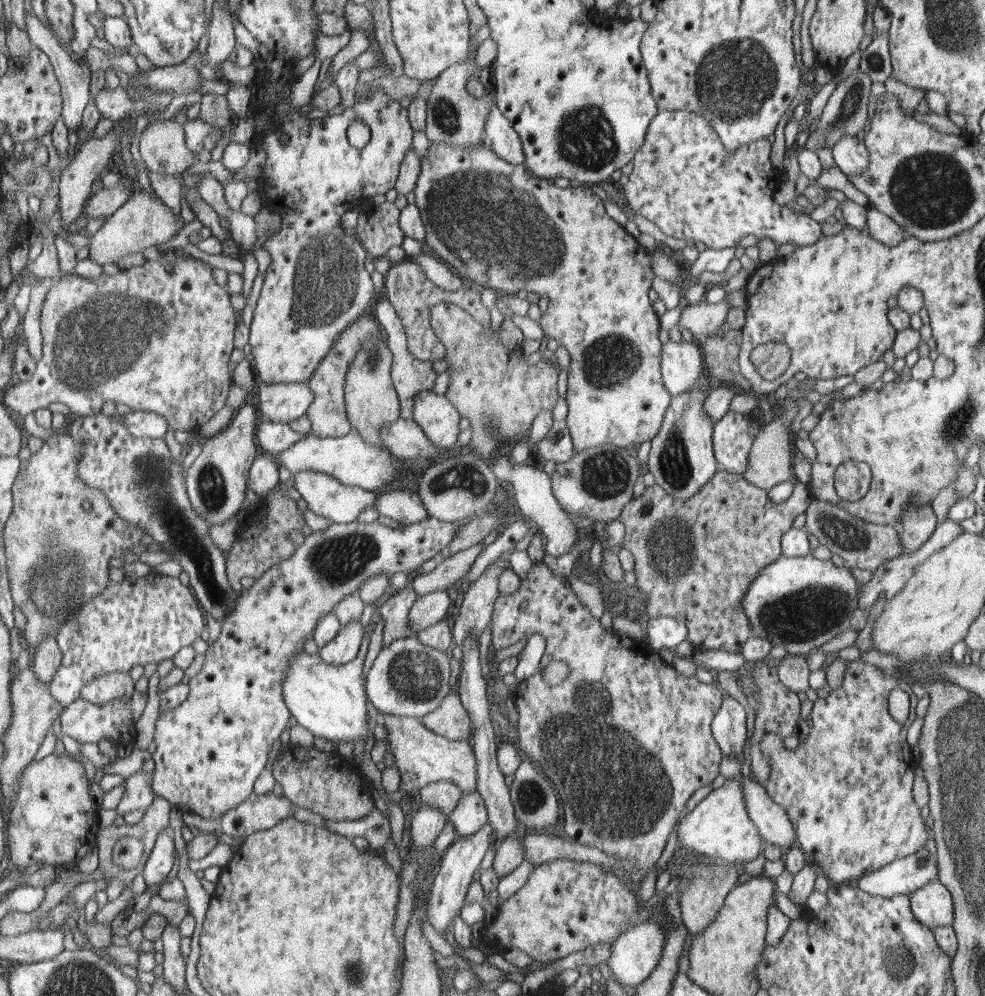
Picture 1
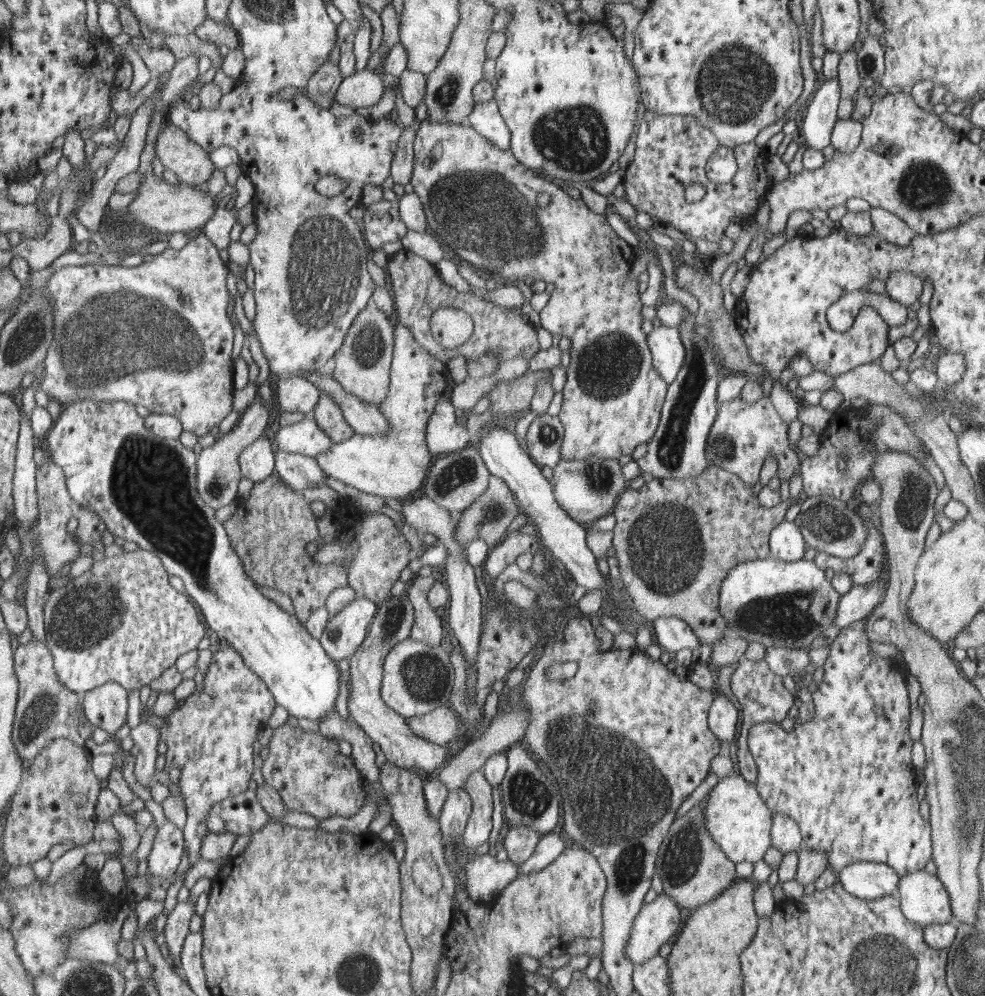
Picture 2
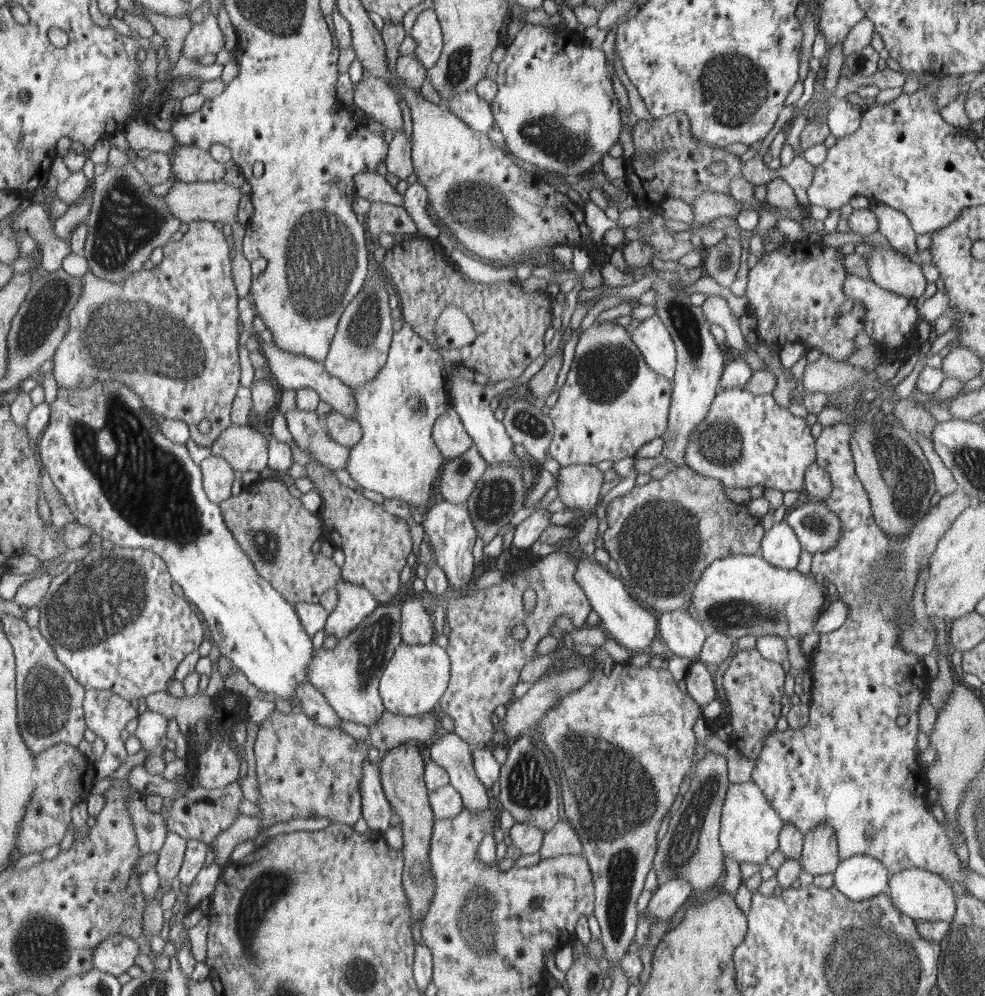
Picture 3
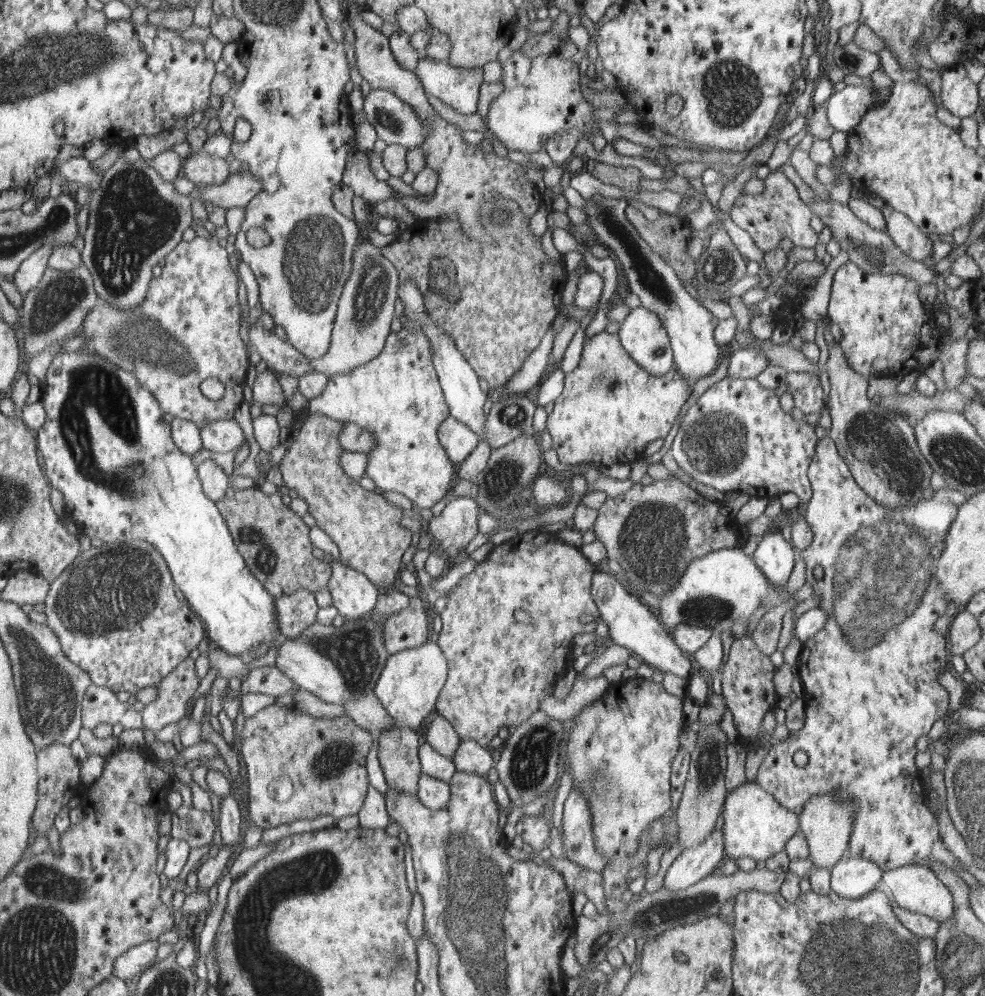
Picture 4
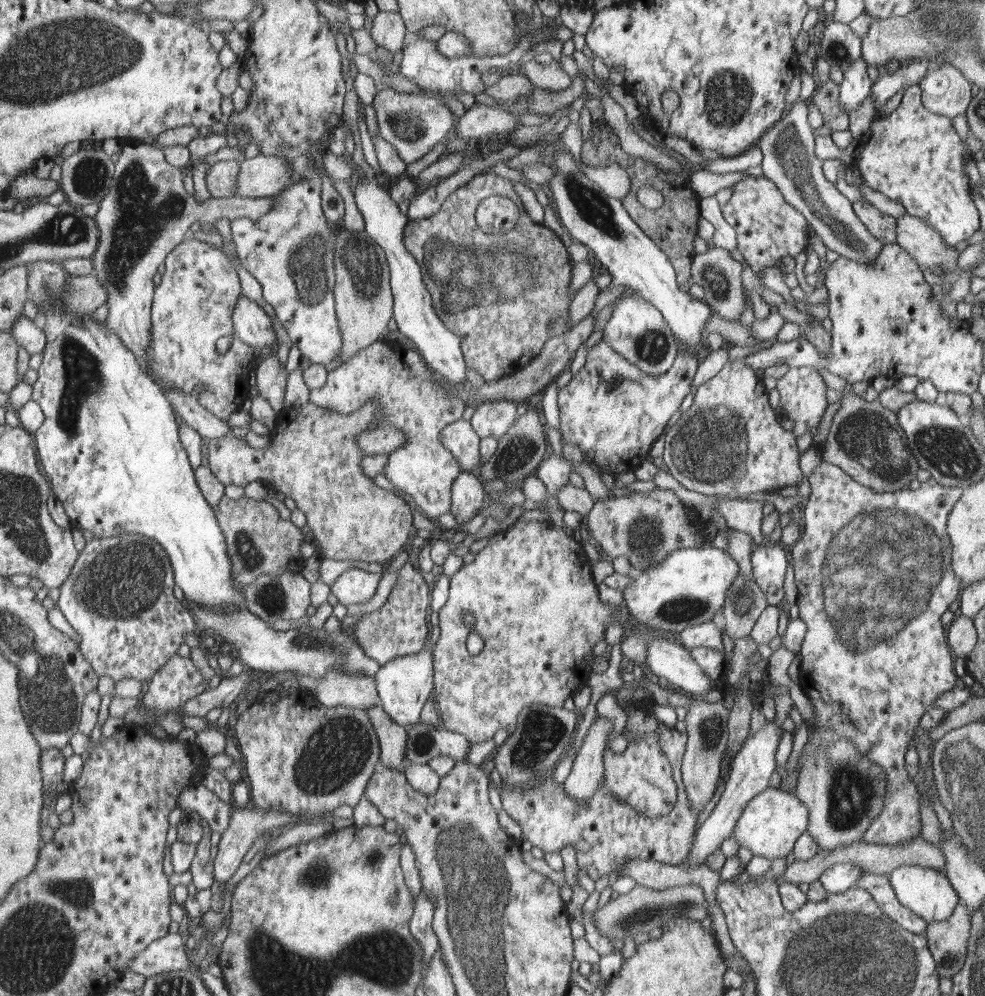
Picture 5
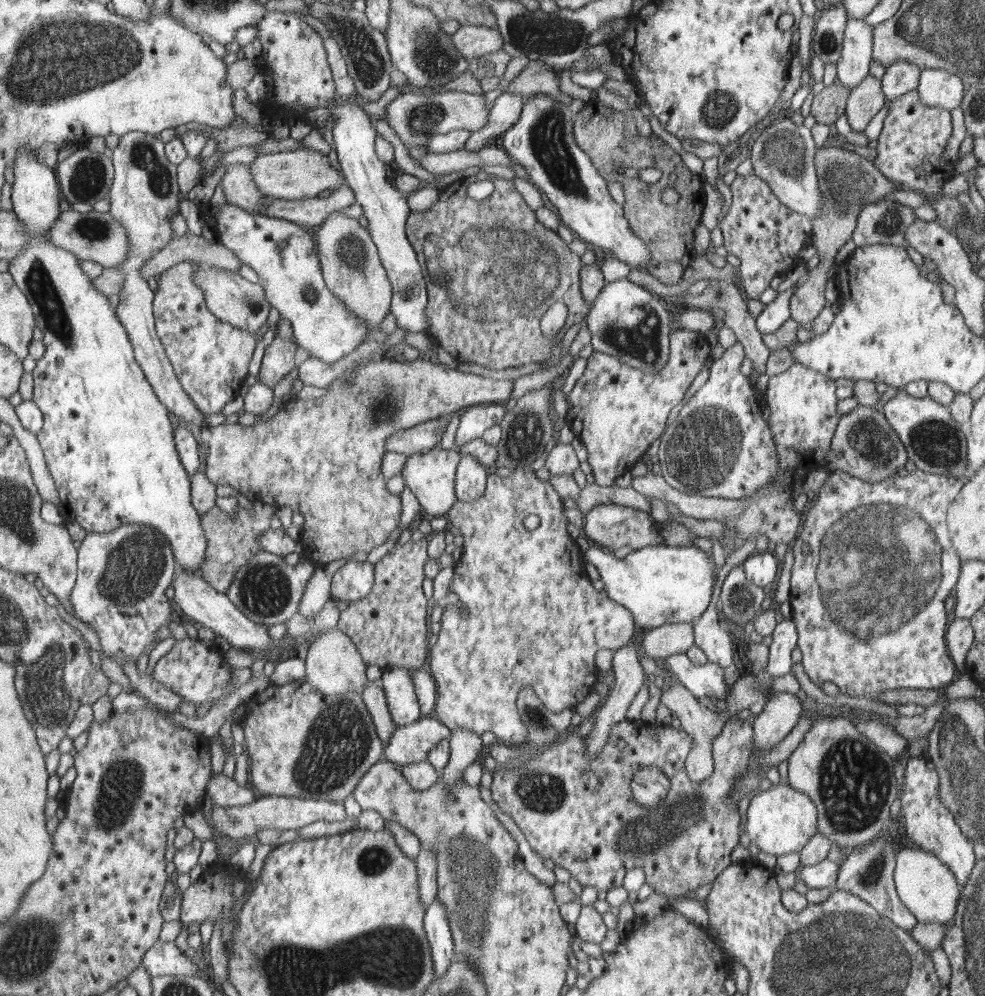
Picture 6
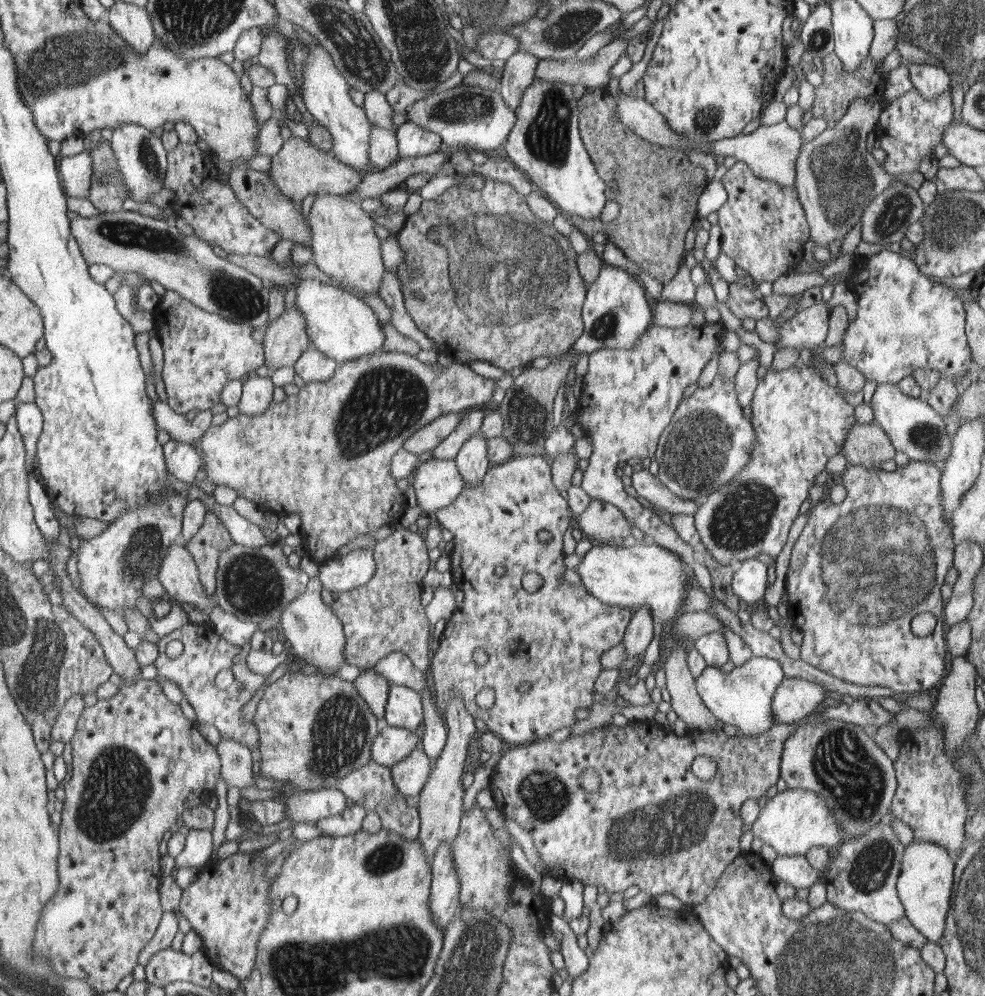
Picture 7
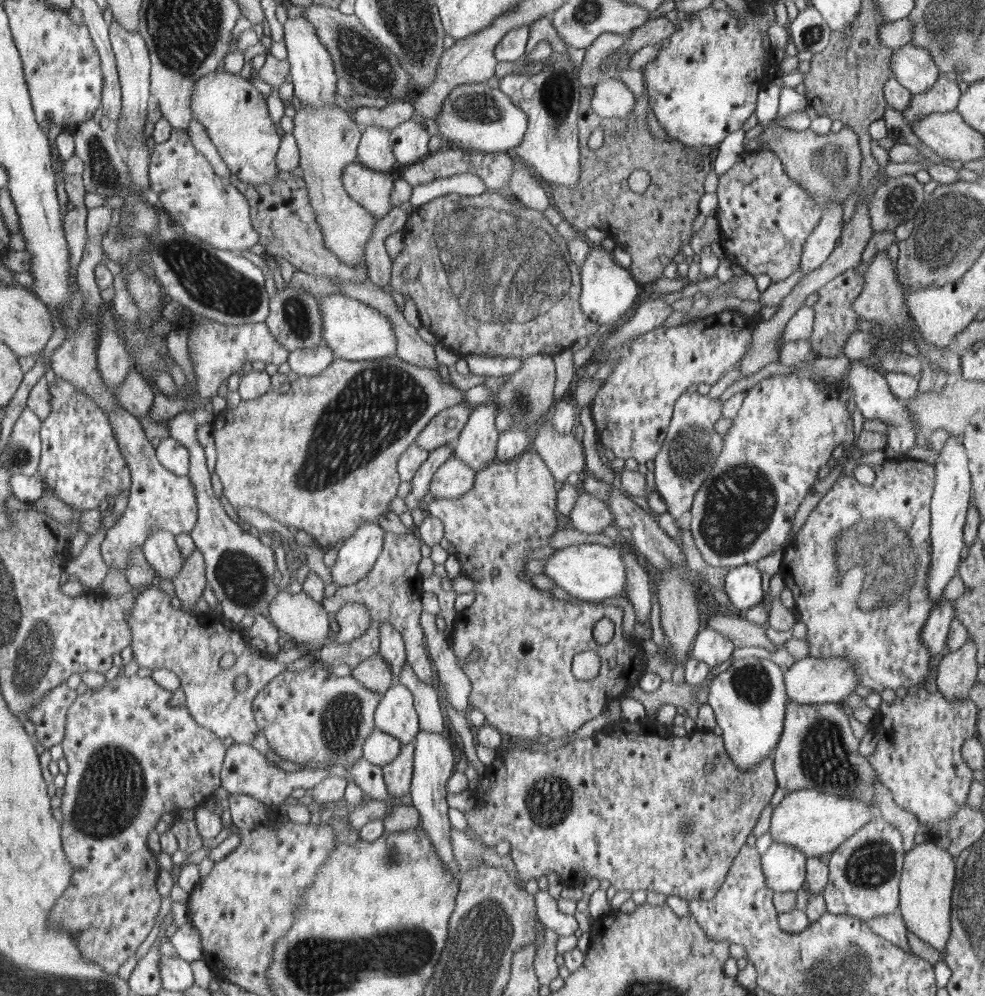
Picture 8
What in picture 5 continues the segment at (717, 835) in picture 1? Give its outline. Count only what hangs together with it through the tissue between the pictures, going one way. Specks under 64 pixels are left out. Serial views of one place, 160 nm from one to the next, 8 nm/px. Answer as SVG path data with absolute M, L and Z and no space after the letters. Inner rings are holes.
M768 786L758 793L739 816L734 836L740 847L748 848L755 856L770 861L786 858L795 842L806 832L809 819L807 806L792 792Z

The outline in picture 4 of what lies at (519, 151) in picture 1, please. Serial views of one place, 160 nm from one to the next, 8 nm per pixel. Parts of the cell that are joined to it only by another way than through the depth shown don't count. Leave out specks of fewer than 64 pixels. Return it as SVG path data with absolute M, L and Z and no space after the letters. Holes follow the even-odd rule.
M424 54L419 57L419 63L414 74L420 79L424 90L430 95L434 95L441 102L450 105L454 111L460 114L478 113L480 85L482 85L482 66L477 68L460 68L452 66L449 61L432 60Z

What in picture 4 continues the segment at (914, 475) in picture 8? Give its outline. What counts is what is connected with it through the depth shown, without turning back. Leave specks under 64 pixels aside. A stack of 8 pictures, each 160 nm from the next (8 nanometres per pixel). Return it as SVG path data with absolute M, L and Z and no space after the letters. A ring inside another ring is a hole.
M826 435L822 440L817 442L814 456L812 457L812 462L810 463L809 469L807 470L807 475L811 484L812 489L812 496L811 499L806 502L805 505L802 505L802 517L804 520L806 520L807 524L811 526L811 529L813 530L813 541L806 547L803 547L803 549L800 551L800 558L804 560L806 563L806 584L809 584L812 588L814 593L813 594L819 594L820 596L820 603L818 608L820 610L824 610L826 612L826 616L828 616L828 621L826 621L826 625L824 625L824 628L822 630L819 630L818 633L812 638L812 640L808 640L808 642L805 642L803 644L804 648L800 652L800 659L798 660L795 672L796 674L799 674L801 676L801 684L803 687L803 699L805 700L805 715L806 715L806 722L805 726L802 727L800 730L794 731L793 733L789 734L784 740L781 741L775 741L774 746L770 747L770 751L768 755L764 758L762 761L762 764L760 765L760 768L758 769L757 777L755 778L755 782L758 783L761 787L763 787L764 790L768 791L770 794L773 794L776 802L779 802L784 808L787 808L790 812L795 812L796 814L800 814L804 810L804 805L807 803L807 800L810 800L813 796L816 796L817 794L824 794L825 792L831 792L831 794L835 794L835 796L839 796L839 798L843 798L843 800L847 800L847 798L851 798L855 804L855 813L853 814L853 820L855 820L852 823L853 829L850 833L850 838L848 841L848 846L850 847L850 856L853 858L864 858L864 860L870 860L871 862L876 863L883 871L892 870L895 868L898 868L900 866L908 865L908 864L920 864L922 866L928 866L929 863L932 863L932 861L936 863L945 864L945 866L949 866L954 872L958 872L962 867L967 867L963 865L950 850L944 845L944 842L942 841L942 836L940 836L940 830L938 829L938 821L933 816L930 811L928 811L928 793L924 790L924 779L921 774L921 771L918 767L916 767L916 764L914 763L914 757L916 756L917 750L916 750L916 740L920 738L920 736L928 735L928 732L930 732L930 728L932 728L933 724L938 721L939 719L942 719L944 715L946 715L946 712L948 711L948 692L940 683L938 683L938 679L936 679L936 676L938 676L938 673L942 669L948 668L948 661L950 660L950 653L946 649L946 640L942 634L938 633L933 626L937 622L938 618L942 617L942 615L945 614L947 606L950 604L948 602L948 599L944 598L944 595L938 591L938 588L940 588L940 585L938 585L938 578L937 574L935 573L935 564L936 560L940 558L941 552L944 550L945 547L945 536L947 535L947 532L949 531L950 525L953 523L953 520L957 517L957 510L959 509L959 506L961 504L964 504L967 499L967 495L965 495L963 492L960 492L958 489L954 489L950 486L944 486L940 490L935 490L935 493L933 497L924 499L920 501L918 504L913 504L912 506L899 506L899 508L895 508L892 510L891 508L886 508L885 505L878 504L873 498L870 498L862 488L860 488L857 485L857 482L855 481L855 478L852 476L852 473L849 471L848 465L845 463L845 460L841 457L841 454L839 453L838 447L836 446L836 443L832 440L832 438L829 437L829 435ZM798 750L802 750L802 752L806 752L808 755L808 763L805 766L797 766L796 762L794 762L794 754L798 752Z

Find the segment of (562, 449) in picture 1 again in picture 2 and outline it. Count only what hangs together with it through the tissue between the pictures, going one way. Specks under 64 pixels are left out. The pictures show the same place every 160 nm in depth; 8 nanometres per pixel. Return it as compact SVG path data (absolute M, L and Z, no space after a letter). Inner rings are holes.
M546 413L532 421L523 446L537 464L553 469L561 460L564 433L565 428L558 416Z

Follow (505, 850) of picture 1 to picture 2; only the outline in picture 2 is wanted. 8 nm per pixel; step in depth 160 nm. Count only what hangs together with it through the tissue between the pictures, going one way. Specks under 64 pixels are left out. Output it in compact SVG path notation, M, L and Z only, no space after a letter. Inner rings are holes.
M510 825L502 845L508 853L509 861L518 865L528 861L528 858L535 853L536 845L539 844L542 835L542 833L524 825Z

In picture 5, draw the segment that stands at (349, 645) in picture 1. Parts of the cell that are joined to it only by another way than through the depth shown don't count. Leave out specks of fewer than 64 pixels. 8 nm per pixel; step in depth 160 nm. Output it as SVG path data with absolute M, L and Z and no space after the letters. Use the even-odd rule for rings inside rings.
M356 567L344 572L335 581L331 590L338 603L345 607L353 604L366 604L376 594L382 574L371 574Z

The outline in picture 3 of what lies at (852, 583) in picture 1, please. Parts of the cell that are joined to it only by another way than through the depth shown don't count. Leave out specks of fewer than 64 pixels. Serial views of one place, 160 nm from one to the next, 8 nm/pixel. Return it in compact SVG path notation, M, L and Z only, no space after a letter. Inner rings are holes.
M731 555L718 558L709 564L700 580L696 583L690 602L691 615L697 621L710 622L716 631L735 640L746 635L762 637L778 635L795 637L801 640L811 633L820 617L824 600L824 586L814 580L814 575L800 574L798 570L784 570L769 563L764 557L756 555Z

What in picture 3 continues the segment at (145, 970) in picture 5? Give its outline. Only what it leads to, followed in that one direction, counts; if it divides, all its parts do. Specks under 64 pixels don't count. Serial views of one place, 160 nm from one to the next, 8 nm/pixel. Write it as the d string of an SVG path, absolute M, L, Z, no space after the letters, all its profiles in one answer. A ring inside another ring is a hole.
M114 935L103 940L92 955L93 966L108 974L124 979L124 972L138 958L138 944L124 935Z

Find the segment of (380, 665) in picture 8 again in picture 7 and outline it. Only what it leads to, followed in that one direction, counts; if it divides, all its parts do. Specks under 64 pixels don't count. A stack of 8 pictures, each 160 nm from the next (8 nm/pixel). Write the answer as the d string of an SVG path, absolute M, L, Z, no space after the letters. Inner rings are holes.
M373 668L365 669L354 681L356 690L367 701L368 707L375 712L376 718L384 721L384 712L390 696L390 683L384 675Z

